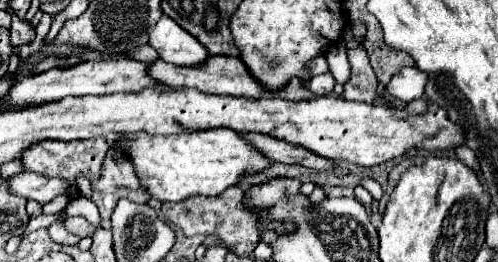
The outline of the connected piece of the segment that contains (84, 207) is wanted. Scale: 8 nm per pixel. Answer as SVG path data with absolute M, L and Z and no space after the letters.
M79 197L69 202L65 208L67 217L83 216L88 219L91 224L96 227L96 230L101 228L101 217L97 206L88 198Z

